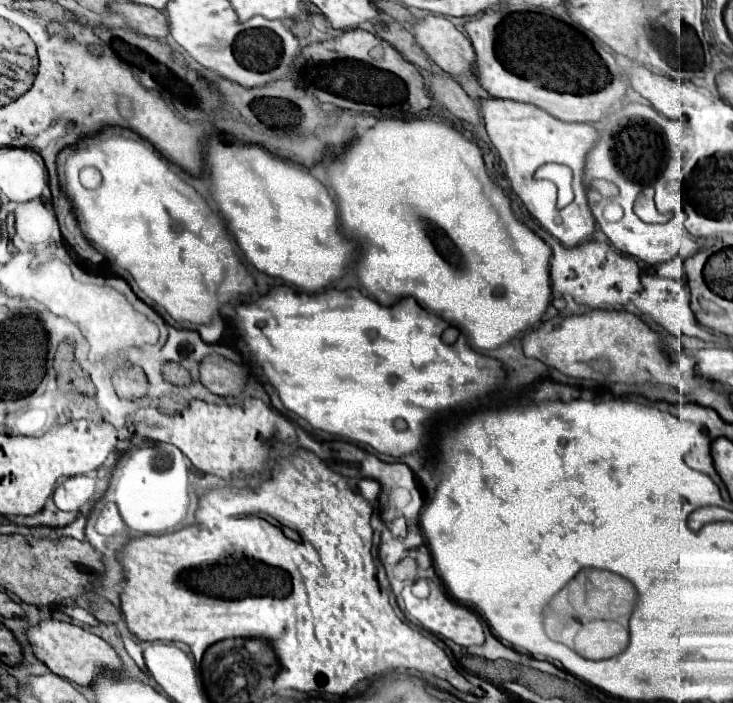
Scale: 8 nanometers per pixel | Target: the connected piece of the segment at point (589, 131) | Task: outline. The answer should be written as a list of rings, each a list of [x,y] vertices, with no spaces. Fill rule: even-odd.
[[[484,98],[478,100],[482,118],[486,122],[488,136],[492,144],[496,146],[500,158],[506,164],[506,176],[510,178],[512,190],[520,196],[520,200],[526,204],[528,212],[552,234],[556,236],[564,246],[576,246],[584,240],[588,240],[594,232],[594,216],[588,208],[586,190],[582,184],[582,172],[584,172],[584,158],[586,152],[596,144],[598,132],[592,124],[570,124],[562,122],[548,112],[540,110],[538,106],[524,104],[524,102],[512,102],[512,100],[500,100],[500,98]],[[546,162],[558,162],[566,164],[574,172],[574,202],[566,208],[556,208],[556,188],[552,182],[536,182],[534,172],[546,164]]]

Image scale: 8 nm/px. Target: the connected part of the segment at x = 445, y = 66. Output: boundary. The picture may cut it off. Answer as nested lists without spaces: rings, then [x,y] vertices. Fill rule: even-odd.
[[[424,16],[412,24],[416,44],[448,74],[474,72],[474,48],[466,34],[444,16]]]

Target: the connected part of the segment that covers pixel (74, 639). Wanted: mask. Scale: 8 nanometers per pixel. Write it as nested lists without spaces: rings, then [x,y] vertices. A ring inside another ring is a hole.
[[[40,620],[34,626],[26,628],[26,640],[32,646],[34,656],[44,662],[50,672],[68,678],[70,682],[76,682],[80,686],[90,686],[96,674],[104,668],[108,670],[122,670],[122,662],[116,656],[116,652],[96,634],[84,630],[82,626],[60,622],[60,620]]]

